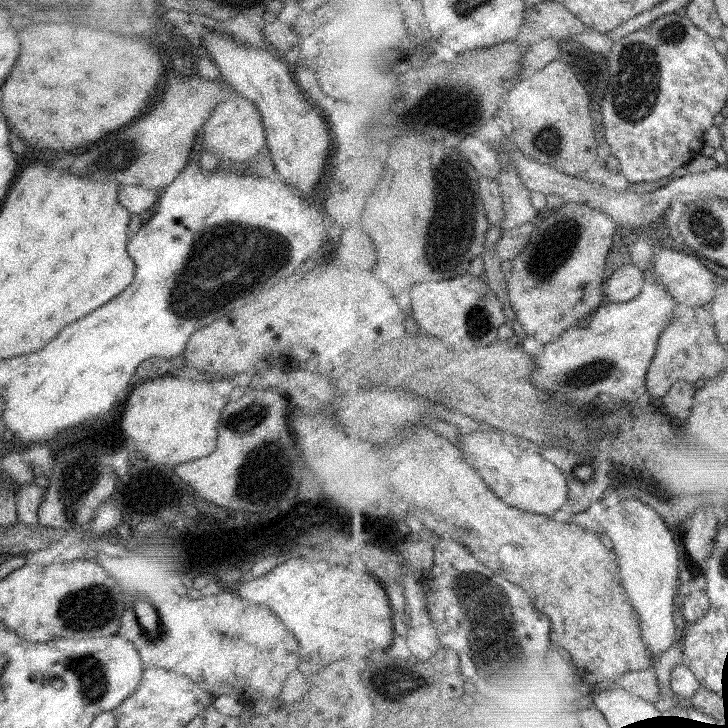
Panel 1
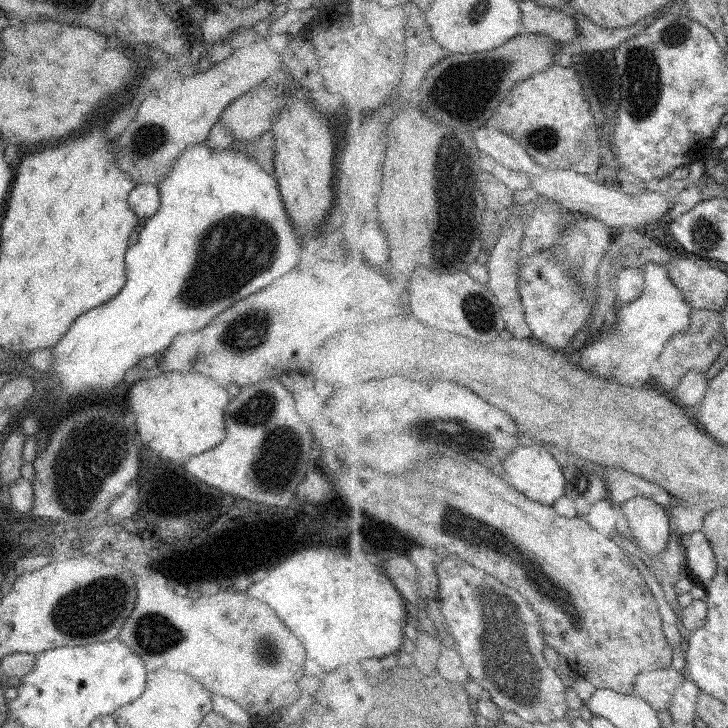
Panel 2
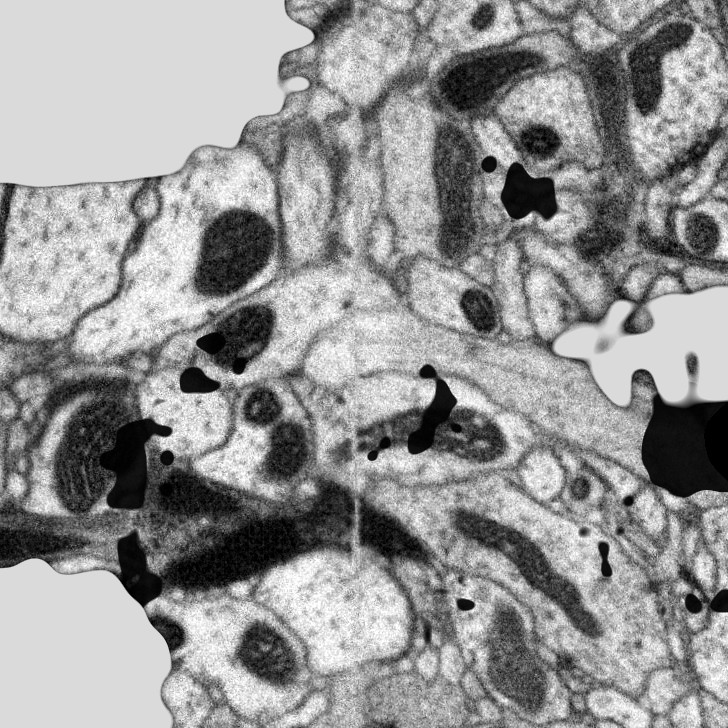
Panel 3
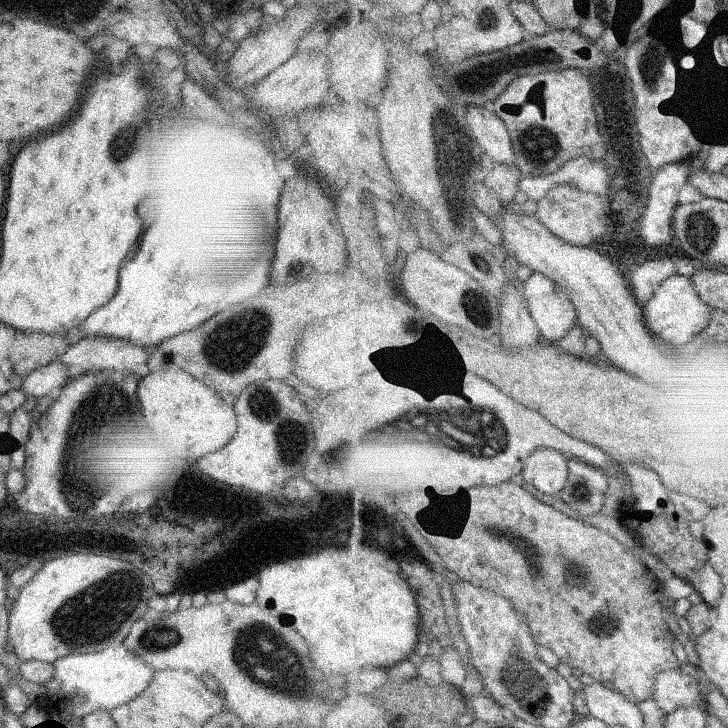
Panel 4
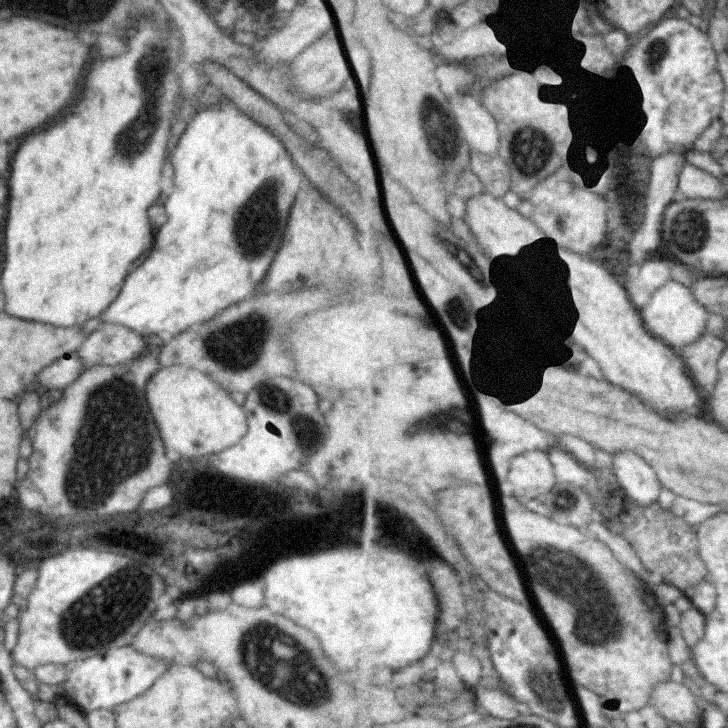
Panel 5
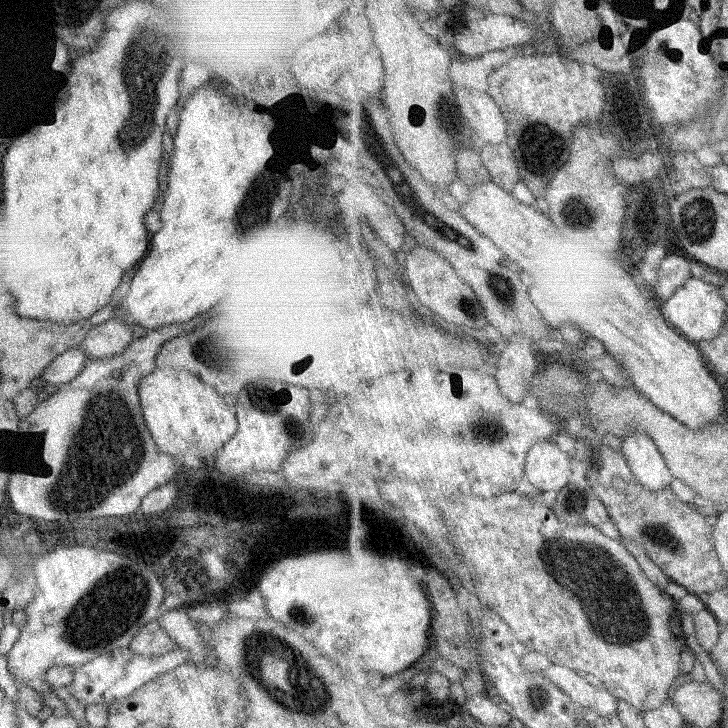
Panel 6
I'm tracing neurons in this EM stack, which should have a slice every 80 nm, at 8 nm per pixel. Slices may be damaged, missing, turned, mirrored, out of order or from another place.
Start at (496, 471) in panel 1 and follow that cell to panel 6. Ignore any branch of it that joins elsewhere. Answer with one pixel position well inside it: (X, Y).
(550, 469)

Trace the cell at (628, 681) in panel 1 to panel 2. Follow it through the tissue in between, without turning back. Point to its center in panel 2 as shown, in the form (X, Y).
(657, 687)

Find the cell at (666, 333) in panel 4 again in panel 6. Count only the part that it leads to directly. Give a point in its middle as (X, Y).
(699, 312)

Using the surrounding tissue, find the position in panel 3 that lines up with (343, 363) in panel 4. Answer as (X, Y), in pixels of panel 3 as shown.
(343, 363)

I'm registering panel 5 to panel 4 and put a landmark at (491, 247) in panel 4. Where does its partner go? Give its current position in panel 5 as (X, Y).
(479, 251)

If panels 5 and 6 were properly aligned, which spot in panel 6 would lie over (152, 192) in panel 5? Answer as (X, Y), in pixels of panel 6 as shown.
(145, 194)

